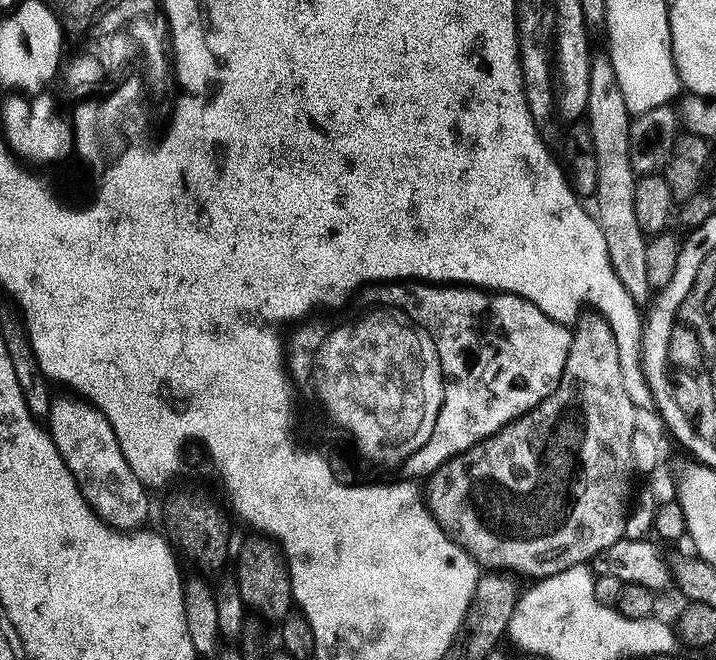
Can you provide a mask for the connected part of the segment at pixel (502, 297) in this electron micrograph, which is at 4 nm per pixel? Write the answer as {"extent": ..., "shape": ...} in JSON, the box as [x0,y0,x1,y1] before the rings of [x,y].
{"extent":[386,282,573,482],"shape":[[[397,282],[387,285],[386,309],[406,330],[428,336],[438,360],[442,386],[442,398],[430,436],[422,446],[400,460],[398,472],[405,481],[420,482],[431,478],[455,456],[466,454],[466,450],[498,434],[507,424],[513,424],[519,416],[537,408],[564,377],[573,333],[521,296],[499,290],[481,290],[475,286]]]}

